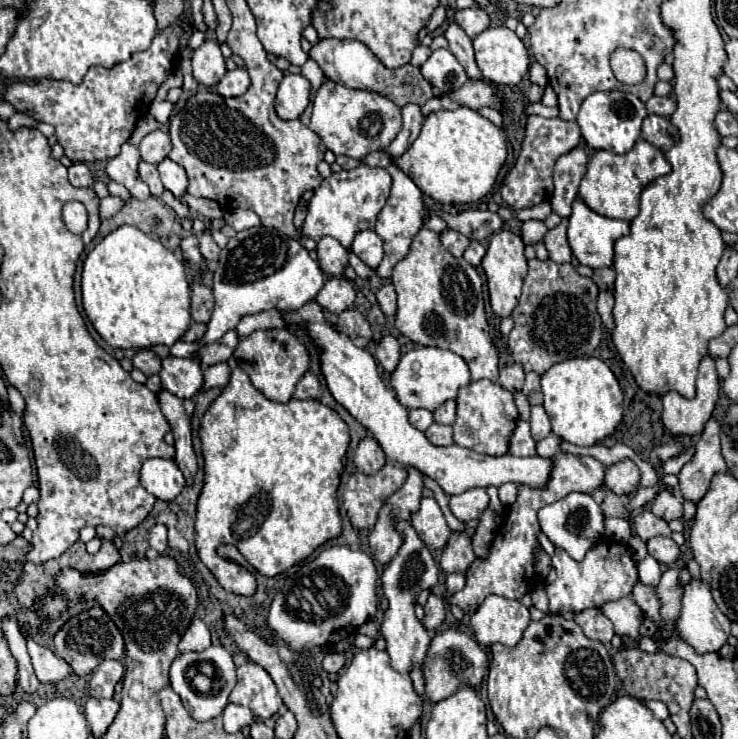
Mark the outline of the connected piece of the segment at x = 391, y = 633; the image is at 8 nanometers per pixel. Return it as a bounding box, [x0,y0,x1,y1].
[380,521,438,673]

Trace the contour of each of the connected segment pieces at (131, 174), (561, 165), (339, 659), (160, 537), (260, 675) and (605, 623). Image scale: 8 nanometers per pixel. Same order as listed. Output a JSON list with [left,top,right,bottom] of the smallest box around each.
[[104,143,150,201],[550,147,586,217],[322,653,346,673],[150,525,168,553],[230,663,282,719],[574,609,614,645]]

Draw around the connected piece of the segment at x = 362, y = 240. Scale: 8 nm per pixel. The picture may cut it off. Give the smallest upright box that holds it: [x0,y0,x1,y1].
[352,229,384,269]

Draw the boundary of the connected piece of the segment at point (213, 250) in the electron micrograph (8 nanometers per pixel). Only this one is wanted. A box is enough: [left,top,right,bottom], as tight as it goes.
[200,233,220,261]

